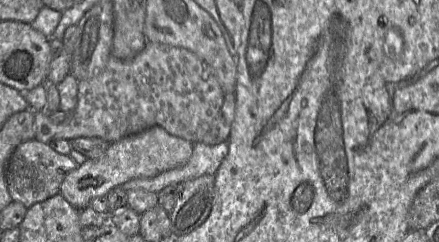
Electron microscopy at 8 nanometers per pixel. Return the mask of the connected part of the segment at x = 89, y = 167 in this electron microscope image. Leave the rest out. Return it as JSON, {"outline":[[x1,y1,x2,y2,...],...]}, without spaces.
{"outline":[[152,126,142,132,110,143,106,153,98,159,87,159,64,179,60,194,75,208,81,210,99,196,121,187,136,178,151,178,164,171,185,165,192,156,194,143,170,134,161,126]]}

